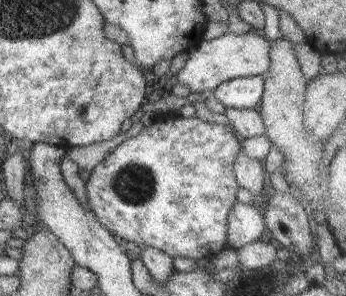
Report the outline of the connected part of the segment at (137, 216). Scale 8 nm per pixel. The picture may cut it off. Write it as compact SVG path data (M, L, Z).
M197 116L190 118L165 119L165 121L153 121L148 127L141 129L132 138L125 138L125 141L117 144L113 150L109 151L105 158L93 167L85 183L85 197L89 210L95 217L95 220L111 235L135 244L139 248L153 247L161 251L165 256L173 259L175 257L185 257L186 259L200 260L202 258L210 259L217 253L226 248L226 220L229 209L233 207L236 201L238 185L233 173L233 163L235 157L242 149L241 140L232 131L229 125L217 125L215 123L205 122Z

